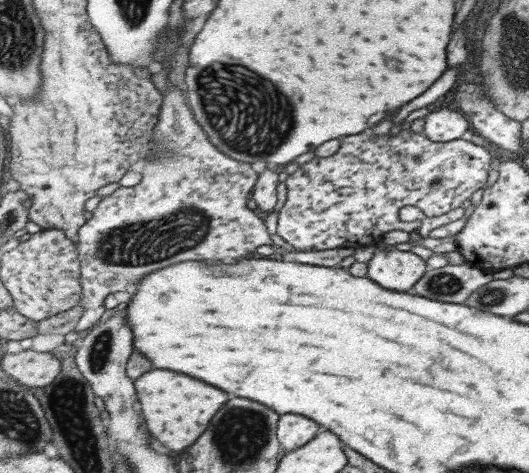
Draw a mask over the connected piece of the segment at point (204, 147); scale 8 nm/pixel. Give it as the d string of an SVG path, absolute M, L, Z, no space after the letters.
M178 28L171 33L169 33L169 31L164 31L164 34L160 37L160 42L156 47L156 67L161 63L169 63L167 77L168 88L166 89L166 94L164 96L164 105L160 111L160 120L155 127L153 143L147 147L145 155L143 156L145 159L145 165L139 183L132 187L120 186L110 195L104 196L101 199L99 207L97 207L95 211L91 211L91 218L87 220L87 223L85 223L83 227L81 227L78 253L81 263L81 281L84 289L82 291L83 299L80 303L83 312L72 330L74 332L85 331L85 329L93 327L93 325L105 315L105 311L107 311L107 309L105 309L105 299L107 299L109 295L117 293L117 291L125 291L127 285L139 283L141 279L145 279L145 275L149 275L149 273L153 273L153 271L157 271L157 269L165 269L167 265L175 265L175 263L183 263L183 261L205 261L205 259L215 259L215 261L223 261L223 259L243 259L243 257L247 257L247 255L251 256L251 253L255 253L257 247L261 247L261 245L270 246L275 254L283 255L287 252L285 249L273 245L273 239L271 239L271 235L269 235L269 231L267 231L265 221L263 221L255 211L251 211L251 209L247 207L249 197L251 197L251 193L256 189L256 183L260 178L260 174L256 174L255 171L253 171L250 163L237 161L237 159L233 159L232 156L227 155L226 153L221 153L220 148L217 149L217 146L209 141L207 133L203 131L203 127L201 127L201 125L197 123L197 119L193 117L193 111L189 109L189 105L187 105L187 101L185 101L184 93L179 88L176 88L176 85L171 83L169 79L169 74L171 70L173 70L171 69L171 66L173 66L174 57L176 57L176 51L178 51L182 39L183 34Z

